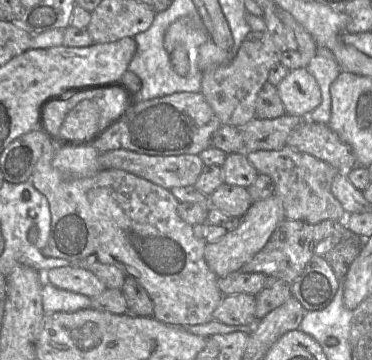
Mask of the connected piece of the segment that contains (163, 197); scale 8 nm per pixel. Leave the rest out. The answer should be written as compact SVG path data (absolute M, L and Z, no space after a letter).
M46 139L30 178L35 189L47 198L50 208L50 235L43 255L69 262L95 256L103 264L116 266L147 291L153 301L153 317L160 322L190 326L212 321L213 312L224 297L217 284L219 278L204 259L206 241L196 238L193 226L178 216L179 202L171 191L120 169L106 169L84 178L65 175L52 165L55 151L56 147Z

